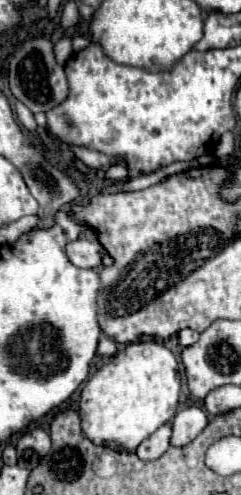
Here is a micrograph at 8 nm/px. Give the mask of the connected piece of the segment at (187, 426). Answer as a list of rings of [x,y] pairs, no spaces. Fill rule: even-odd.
[[[190,406],[180,410],[172,422],[172,444],[186,446],[206,428],[206,424],[208,424],[208,412],[204,408]]]

